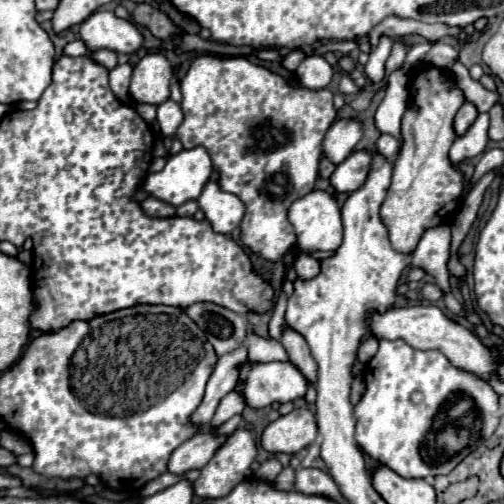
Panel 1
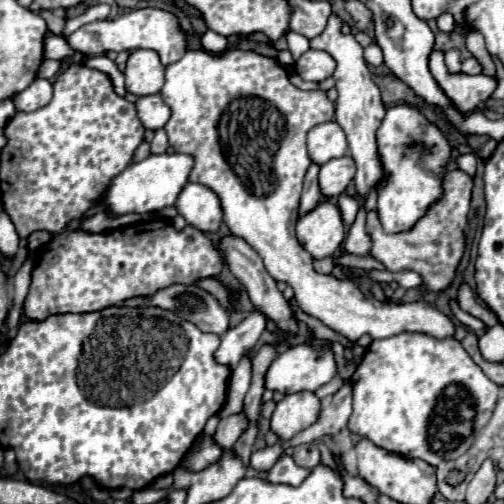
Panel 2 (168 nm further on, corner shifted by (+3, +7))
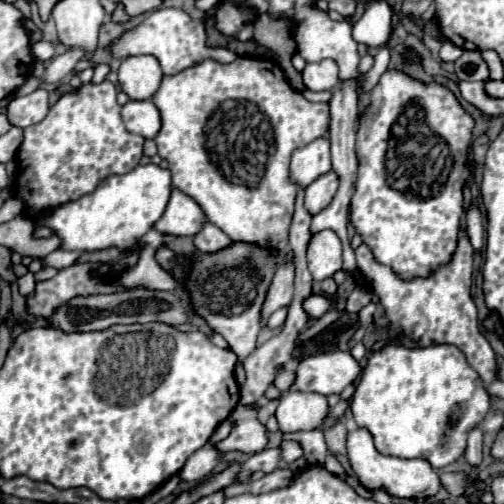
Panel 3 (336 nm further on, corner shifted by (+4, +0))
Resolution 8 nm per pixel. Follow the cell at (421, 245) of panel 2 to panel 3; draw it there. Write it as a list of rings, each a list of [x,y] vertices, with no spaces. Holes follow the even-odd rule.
[[[465,231],[459,233],[459,245],[457,245],[457,251],[453,253],[451,263],[437,269],[433,277],[413,279],[413,283],[405,283],[403,279],[397,279],[393,271],[389,271],[387,267],[381,267],[373,259],[369,247],[365,245],[359,245],[355,255],[357,255],[359,273],[367,281],[367,287],[379,297],[379,303],[385,309],[389,325],[395,331],[401,331],[403,337],[409,337],[417,347],[431,347],[431,345],[443,345],[443,343],[455,345],[465,353],[467,363],[479,373],[479,377],[485,383],[497,377],[495,351],[479,331],[477,309],[469,293],[471,273],[473,273],[473,247]]]

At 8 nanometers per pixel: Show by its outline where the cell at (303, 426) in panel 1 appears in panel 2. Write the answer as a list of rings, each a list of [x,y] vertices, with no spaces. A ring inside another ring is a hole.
[[[312,392],[284,396],[270,418],[270,430],[280,438],[280,442],[288,442],[312,426],[318,420],[318,414],[320,400]]]

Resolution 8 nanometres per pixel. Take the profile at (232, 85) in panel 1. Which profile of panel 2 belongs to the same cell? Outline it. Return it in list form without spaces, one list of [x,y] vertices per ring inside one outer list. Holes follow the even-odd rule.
[[[190,50],[178,62],[166,68],[162,98],[172,110],[172,116],[164,126],[170,146],[174,146],[176,152],[192,154],[196,160],[188,180],[204,184],[218,194],[224,210],[224,224],[234,236],[248,242],[260,254],[266,270],[274,280],[286,282],[294,288],[294,296],[306,314],[318,318],[328,328],[340,332],[352,342],[356,342],[362,334],[370,334],[372,338],[388,338],[400,332],[420,332],[438,340],[454,336],[454,322],[428,302],[416,300],[396,304],[366,296],[350,280],[336,280],[334,276],[322,276],[314,272],[312,256],[298,244],[294,224],[298,220],[302,180],[308,166],[312,164],[306,148],[306,134],[310,128],[334,118],[334,102],[326,98],[326,92],[304,92],[296,88],[290,84],[286,70],[274,58],[260,56],[252,50],[228,50],[224,54]],[[224,118],[226,138],[220,134],[220,122]]]

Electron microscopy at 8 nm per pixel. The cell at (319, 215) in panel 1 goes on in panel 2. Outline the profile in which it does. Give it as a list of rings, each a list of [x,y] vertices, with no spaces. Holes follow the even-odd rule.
[[[328,200],[320,202],[314,210],[298,218],[296,234],[298,242],[312,258],[332,256],[346,238],[338,206]]]

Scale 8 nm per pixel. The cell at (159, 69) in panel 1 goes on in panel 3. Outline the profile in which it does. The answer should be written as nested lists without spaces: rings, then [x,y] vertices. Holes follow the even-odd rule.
[[[153,55],[125,57],[119,67],[119,85],[129,99],[151,99],[161,85],[163,71]]]

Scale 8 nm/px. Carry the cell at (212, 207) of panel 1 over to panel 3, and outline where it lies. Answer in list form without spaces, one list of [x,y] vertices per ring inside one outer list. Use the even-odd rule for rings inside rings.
[[[173,187],[165,213],[155,223],[155,229],[163,235],[175,235],[175,237],[195,235],[197,227],[201,227],[201,219],[203,219],[201,207],[197,207],[197,203],[189,199],[189,195]]]

